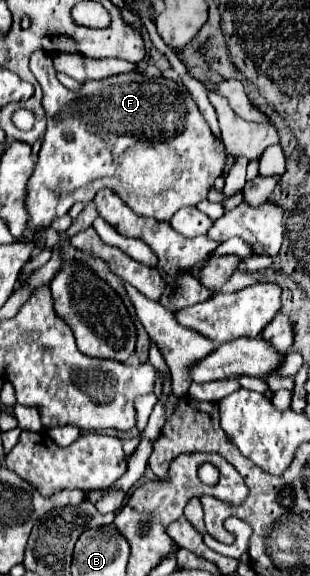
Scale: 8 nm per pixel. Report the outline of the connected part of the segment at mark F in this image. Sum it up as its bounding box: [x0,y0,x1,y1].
[19,57,227,247]

